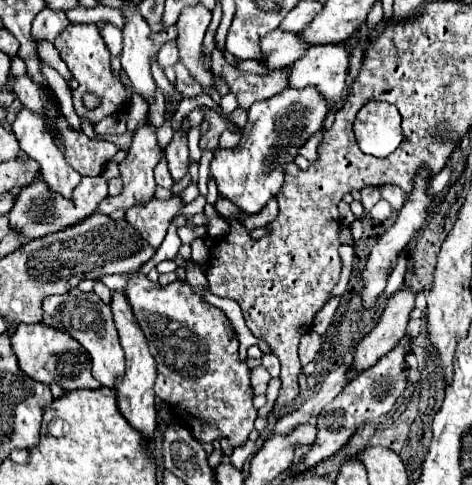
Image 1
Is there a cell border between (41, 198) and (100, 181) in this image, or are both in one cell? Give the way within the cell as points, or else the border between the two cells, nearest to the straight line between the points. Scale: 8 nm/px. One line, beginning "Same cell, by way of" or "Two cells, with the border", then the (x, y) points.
Same cell, by way of (52, 210), (81, 211)

